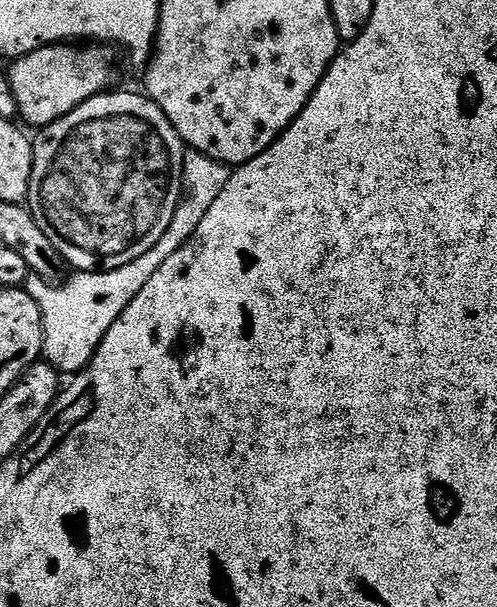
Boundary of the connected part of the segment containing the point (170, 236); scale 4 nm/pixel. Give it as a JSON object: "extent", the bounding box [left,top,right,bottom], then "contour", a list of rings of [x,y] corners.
{"extent":[25,150,232,374],"contour":[[[194,150],[184,151],[183,186],[185,191],[173,214],[173,222],[169,222],[169,230],[165,230],[161,242],[157,242],[157,246],[153,246],[153,250],[149,250],[149,254],[141,254],[141,258],[133,258],[133,262],[108,272],[76,271],[74,274],[68,275],[62,284],[50,284],[45,278],[34,274],[28,276],[25,290],[33,298],[33,302],[37,302],[37,306],[41,310],[42,359],[46,363],[52,364],[61,374],[67,374],[67,372],[78,374],[87,368],[91,359],[95,357],[96,350],[101,346],[105,334],[109,334],[109,326],[113,326],[113,322],[117,322],[117,318],[121,318],[121,314],[129,306],[129,302],[133,302],[133,298],[137,298],[137,294],[141,294],[141,290],[145,290],[149,278],[153,278],[153,274],[157,274],[157,270],[161,270],[161,266],[165,266],[165,261],[173,258],[173,254],[177,254],[177,250],[181,250],[181,246],[185,246],[193,238],[197,226],[201,226],[201,218],[205,218],[205,214],[209,214],[209,206],[213,206],[213,202],[217,202],[217,197],[220,196],[221,190],[225,190],[225,182],[229,182],[231,174],[232,169],[228,165],[222,164],[220,160],[214,160]]]}

